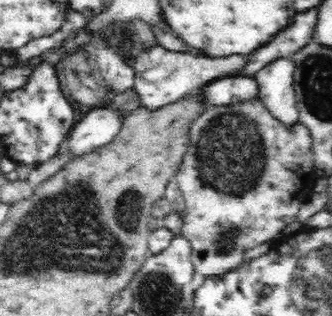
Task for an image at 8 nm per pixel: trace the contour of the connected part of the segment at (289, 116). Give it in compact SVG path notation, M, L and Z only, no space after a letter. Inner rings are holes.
M279 56L265 64L253 76L259 99L274 117L282 119L286 125L299 120L294 92L294 70L296 63L292 56Z

